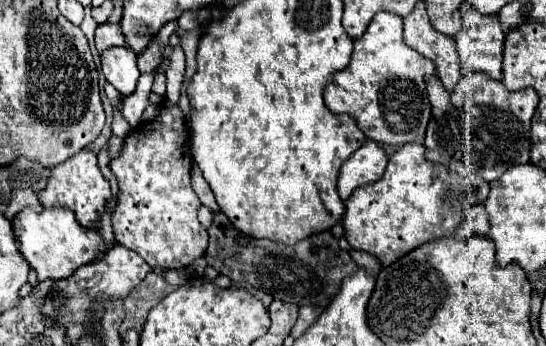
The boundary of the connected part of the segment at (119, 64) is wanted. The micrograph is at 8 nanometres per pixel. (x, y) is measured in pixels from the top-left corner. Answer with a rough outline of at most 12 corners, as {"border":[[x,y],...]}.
{"border":[[126,46],[102,52],[102,72],[122,94],[136,90],[140,70]]}

